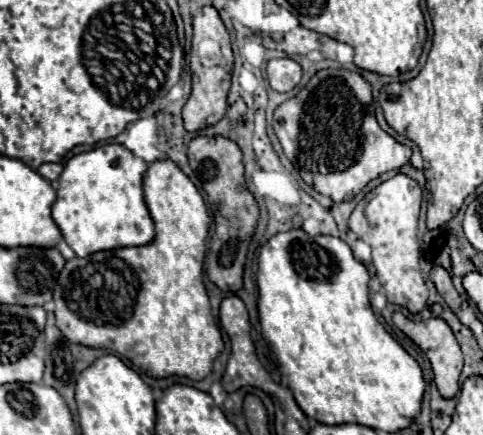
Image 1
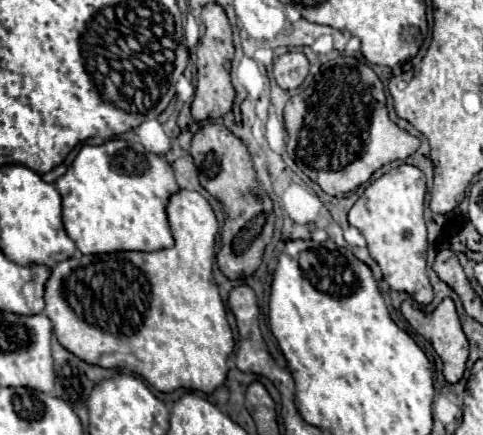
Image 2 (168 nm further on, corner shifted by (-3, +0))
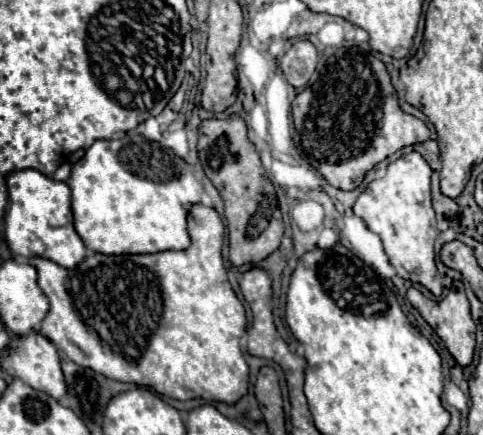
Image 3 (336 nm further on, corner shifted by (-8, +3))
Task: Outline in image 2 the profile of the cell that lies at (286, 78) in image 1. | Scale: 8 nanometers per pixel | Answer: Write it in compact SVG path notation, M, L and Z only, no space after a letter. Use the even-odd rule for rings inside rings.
M291 51L281 55L273 65L275 81L281 89L295 91L309 73L309 61L301 51Z

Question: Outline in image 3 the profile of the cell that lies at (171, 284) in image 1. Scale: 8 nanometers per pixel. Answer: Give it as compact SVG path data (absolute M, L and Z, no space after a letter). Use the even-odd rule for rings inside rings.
M194 204L188 212L188 234L190 246L186 250L130 256L88 254L74 270L56 266L46 258L32 258L30 262L38 270L40 288L50 302L40 332L76 364L88 366L106 378L148 386L168 398L206 398L234 404L248 390L248 364L240 350L246 314L224 270L222 218L214 208Z

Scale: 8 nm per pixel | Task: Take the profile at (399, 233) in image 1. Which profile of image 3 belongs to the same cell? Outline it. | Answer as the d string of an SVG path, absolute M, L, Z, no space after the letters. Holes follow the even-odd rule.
M410 152L388 164L388 172L380 180L372 180L354 204L354 214L380 236L384 252L390 258L396 274L412 284L422 284L434 296L442 294L440 274L434 262L434 240L438 236L434 226L434 210L430 198L432 168L418 154Z

